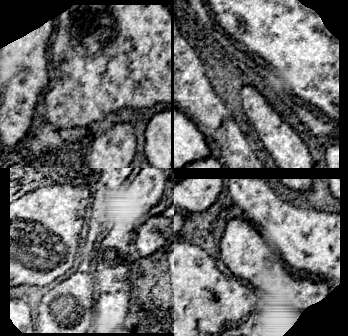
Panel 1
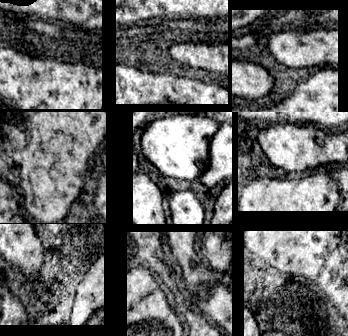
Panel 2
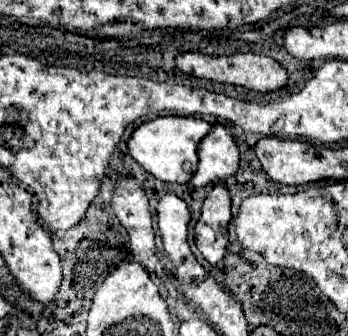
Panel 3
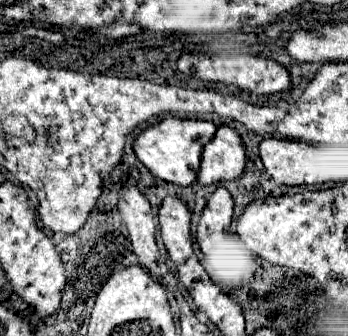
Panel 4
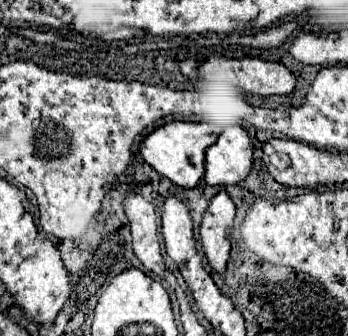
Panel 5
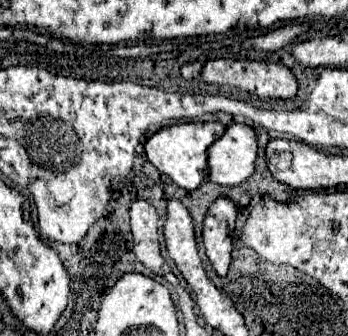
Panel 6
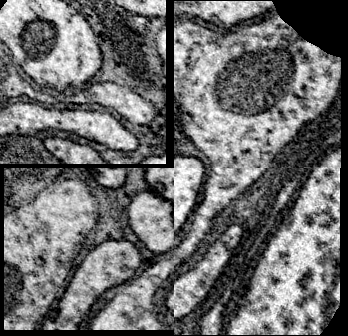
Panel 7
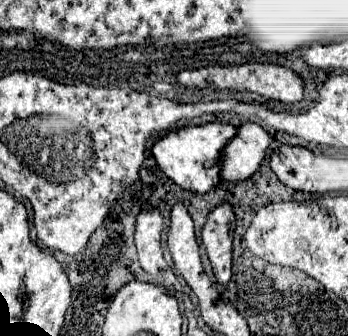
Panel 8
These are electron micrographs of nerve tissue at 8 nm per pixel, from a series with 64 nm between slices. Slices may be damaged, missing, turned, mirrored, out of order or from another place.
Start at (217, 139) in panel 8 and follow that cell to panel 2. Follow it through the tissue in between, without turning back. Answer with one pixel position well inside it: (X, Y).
(178, 145)

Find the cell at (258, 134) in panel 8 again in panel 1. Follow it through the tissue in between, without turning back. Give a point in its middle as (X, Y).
(196, 192)

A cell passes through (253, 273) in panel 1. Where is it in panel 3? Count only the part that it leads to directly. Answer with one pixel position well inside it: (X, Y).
(288, 162)

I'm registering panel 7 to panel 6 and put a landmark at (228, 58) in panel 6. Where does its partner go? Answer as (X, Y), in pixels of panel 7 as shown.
(226, 273)

